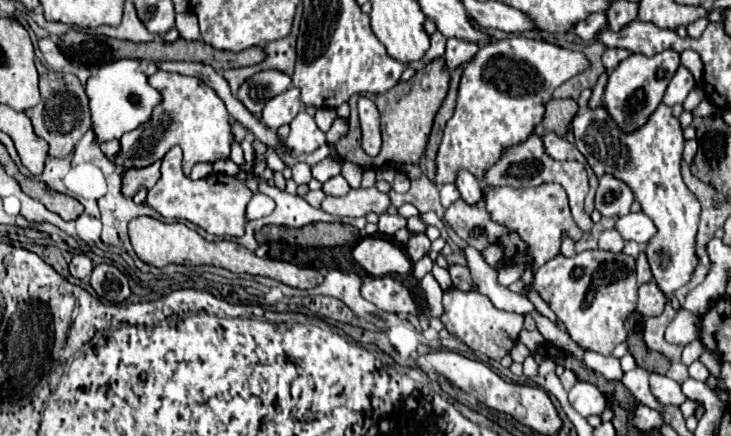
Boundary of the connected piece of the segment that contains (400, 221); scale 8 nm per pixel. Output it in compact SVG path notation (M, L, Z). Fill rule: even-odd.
M382 213L380 221L378 221L378 229L382 235L392 237L396 231L406 227L406 219L400 215L392 215L392 213Z

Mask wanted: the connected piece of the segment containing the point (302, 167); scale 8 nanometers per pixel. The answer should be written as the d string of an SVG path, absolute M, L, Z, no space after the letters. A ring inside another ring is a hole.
M296 163L296 165L292 165L292 179L296 181L296 185L308 183L312 179L310 165L308 163Z

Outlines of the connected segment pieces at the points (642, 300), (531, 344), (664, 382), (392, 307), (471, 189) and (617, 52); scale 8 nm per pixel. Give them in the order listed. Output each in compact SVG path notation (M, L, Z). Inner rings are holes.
M654 281L639 287L636 312L642 316L658 316L664 309L666 295Z
M522 329L520 335L518 335L518 341L522 345L526 345L530 351L534 351L534 349L538 349L544 343L544 337L538 331L526 331L526 329Z
M650 373L650 391L662 405L682 405L686 401L680 385L666 375Z
M368 277L362 283L362 297L374 303L378 309L396 313L396 315L408 315L416 313L416 303L414 295L398 281L392 277Z
M460 169L460 173L456 173L456 187L466 203L480 201L480 195L482 195L480 181L476 177L472 177L472 173L468 173L466 169Z
M606 49L602 61L604 61L604 67L606 67L608 71L612 71L612 69L616 69L616 65L618 65L620 61L624 61L624 59L630 57L630 55L632 55L632 53L630 53L628 49Z

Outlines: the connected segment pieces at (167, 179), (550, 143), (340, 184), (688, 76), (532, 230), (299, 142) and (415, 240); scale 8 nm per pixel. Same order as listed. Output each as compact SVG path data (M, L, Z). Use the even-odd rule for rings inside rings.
M174 145L164 157L160 165L160 181L148 189L146 205L156 209L162 217L166 219L186 219L198 227L202 227L210 235L218 237L240 237L244 235L244 225L246 225L246 205L252 197L250 189L224 173L210 173L204 179L190 179L182 173L182 151L178 145Z
M548 133L542 137L542 143L544 143L544 149L546 153L552 157L552 159L576 159L580 163L586 163L584 155L572 145L568 143L566 139L554 135L554 133Z
M336 175L336 177L332 177L332 179L328 179L326 183L324 183L324 193L326 195L334 195L334 197L340 197L340 195L346 195L348 191L350 191L350 185L346 183L346 179L342 177L342 175Z
M680 65L680 69L672 77L672 81L670 81L670 85L668 85L666 93L664 93L664 103L670 105L670 107L674 103L682 103L692 89L694 89L694 77L684 65Z
M558 183L538 185L530 189L512 189L512 187L488 189L484 187L484 193L486 193L486 209L492 215L492 219L514 229L530 245L532 255L534 255L534 271L560 251L564 233L570 235L574 241L582 237L582 229L572 219L566 191Z
M300 111L290 123L290 135L286 145L296 153L312 153L326 141L324 131L316 125L314 117L308 111Z
M414 233L406 241L406 247L408 247L408 255L412 257L412 261L418 261L422 255L430 251L430 239L424 233Z

